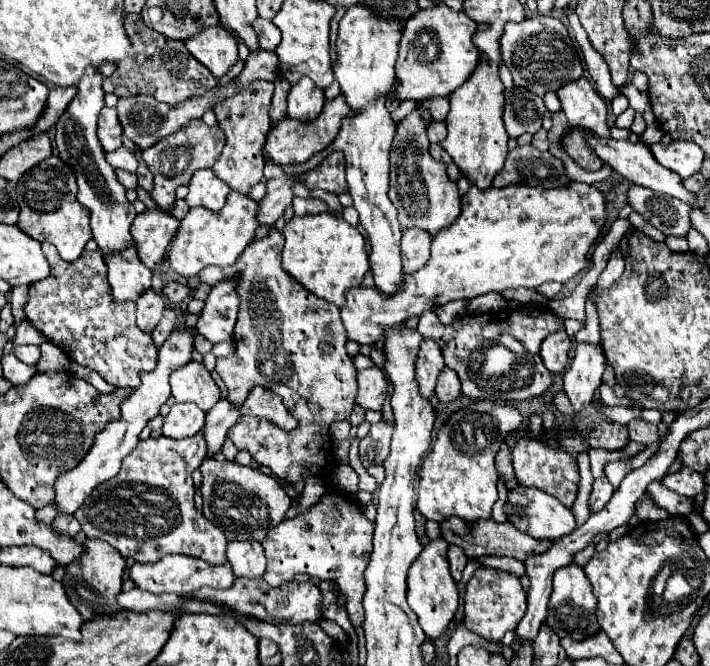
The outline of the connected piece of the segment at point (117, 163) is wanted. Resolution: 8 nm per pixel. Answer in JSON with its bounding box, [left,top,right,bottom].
[106,146,138,172]

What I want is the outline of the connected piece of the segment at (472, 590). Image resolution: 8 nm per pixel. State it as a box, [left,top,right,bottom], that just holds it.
[464,566,526,642]

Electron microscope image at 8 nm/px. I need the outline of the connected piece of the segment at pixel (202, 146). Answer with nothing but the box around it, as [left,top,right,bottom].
[142,120,226,212]

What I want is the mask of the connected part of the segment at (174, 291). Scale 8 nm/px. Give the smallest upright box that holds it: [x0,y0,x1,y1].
[164,282,190,304]

